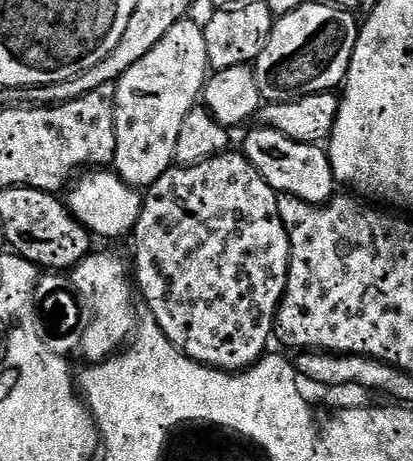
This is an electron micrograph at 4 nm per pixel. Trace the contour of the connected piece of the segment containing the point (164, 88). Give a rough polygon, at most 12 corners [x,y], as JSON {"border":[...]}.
{"border":[[183,19],[115,84],[113,170],[153,186],[209,78]]}

